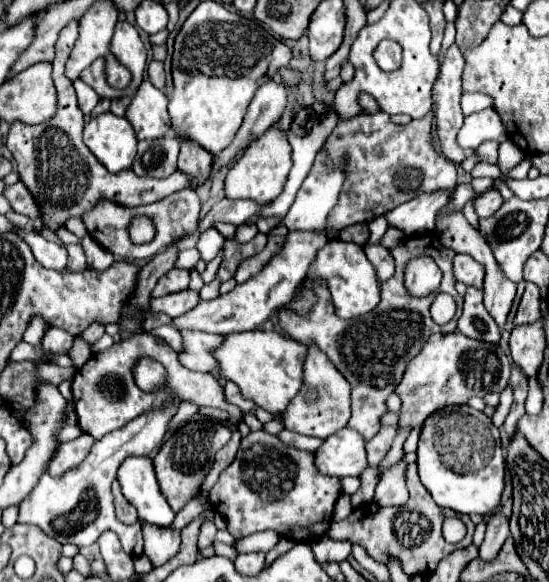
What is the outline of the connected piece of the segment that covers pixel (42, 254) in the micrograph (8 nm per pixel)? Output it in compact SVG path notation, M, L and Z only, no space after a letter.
M17 230L19 236L23 236L23 240L31 246L35 258L39 264L43 264L45 268L53 268L53 270L63 270L65 264L67 264L67 250L65 246L59 246L59 244L53 244L49 240L45 240L41 234L29 230L29 232L23 232L23 230Z

